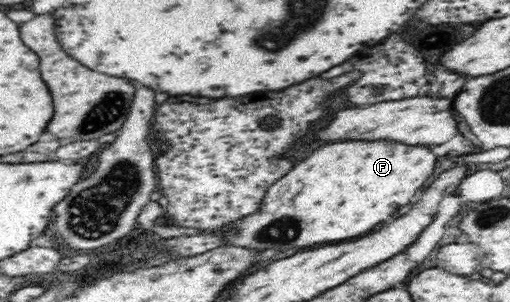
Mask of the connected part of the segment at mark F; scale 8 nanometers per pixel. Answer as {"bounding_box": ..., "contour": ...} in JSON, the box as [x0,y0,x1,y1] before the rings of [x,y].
{"bounding_box":[215,142,435,264],"contour":[[[393,142],[327,143],[297,162],[285,176],[268,186],[257,210],[235,220],[233,224],[227,224],[221,230],[215,230],[215,235],[225,241],[223,245],[255,249],[257,252],[267,250],[269,259],[265,264],[281,260],[285,254],[295,254],[289,250],[359,238],[371,232],[383,220],[387,222],[410,208],[415,194],[421,191],[421,186],[431,176],[435,161],[435,154],[428,146],[401,146]]]}

